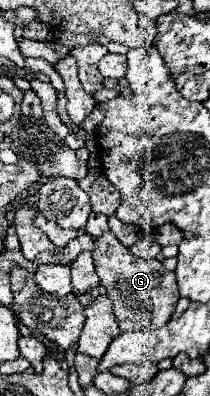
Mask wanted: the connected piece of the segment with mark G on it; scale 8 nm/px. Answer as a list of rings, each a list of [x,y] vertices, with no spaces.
[[[113,232],[103,234],[95,240],[93,250],[95,270],[101,278],[101,286],[105,286],[107,296],[113,302],[113,310],[119,322],[121,332],[127,330],[157,330],[163,324],[169,322],[169,318],[175,312],[175,306],[179,302],[179,288],[175,272],[169,272],[163,268],[163,264],[157,258],[137,258],[125,248]]]

